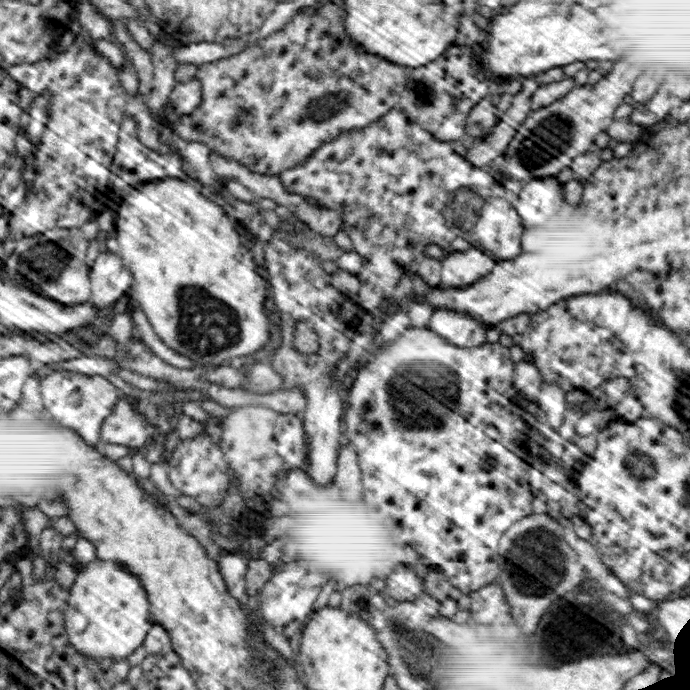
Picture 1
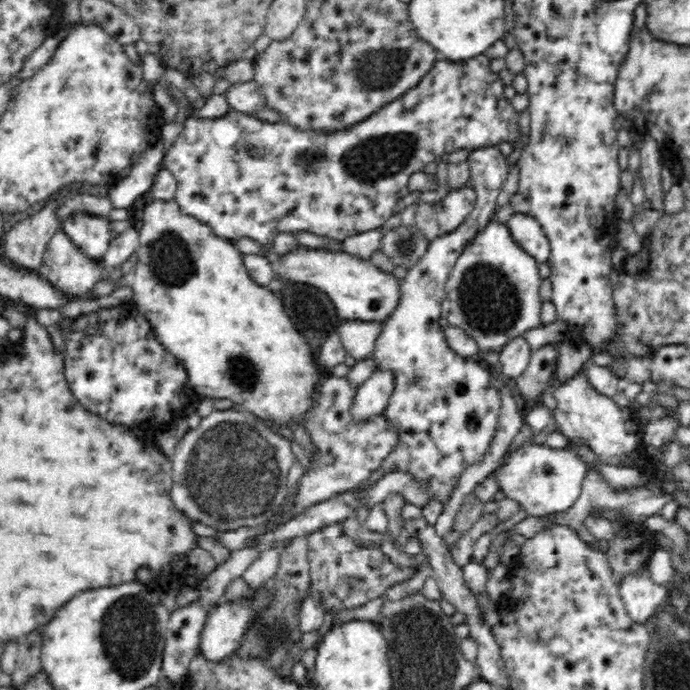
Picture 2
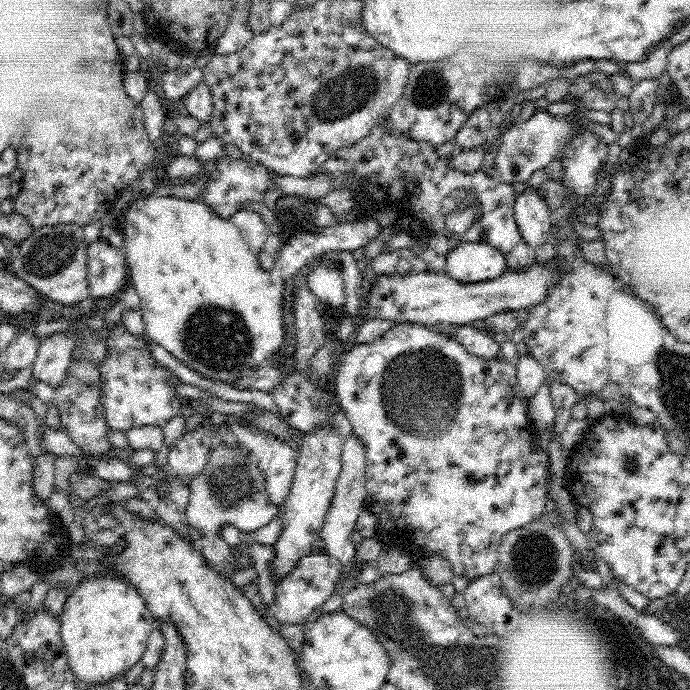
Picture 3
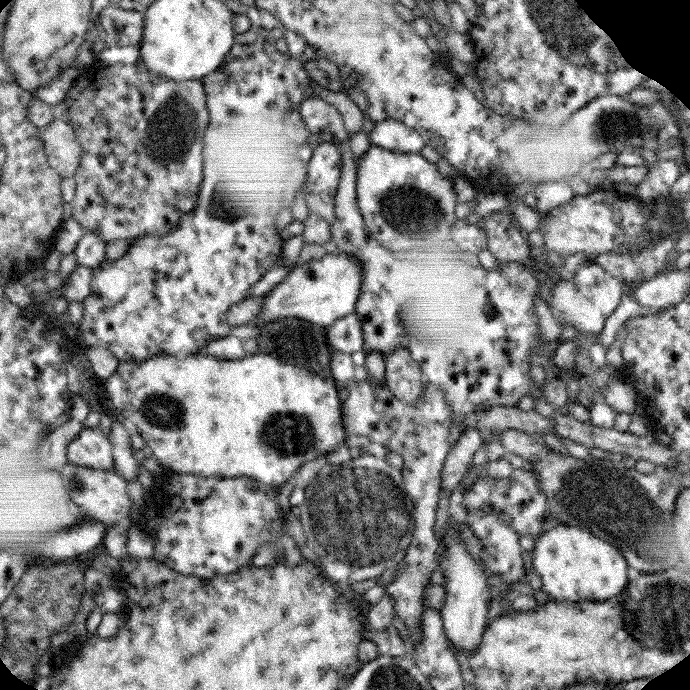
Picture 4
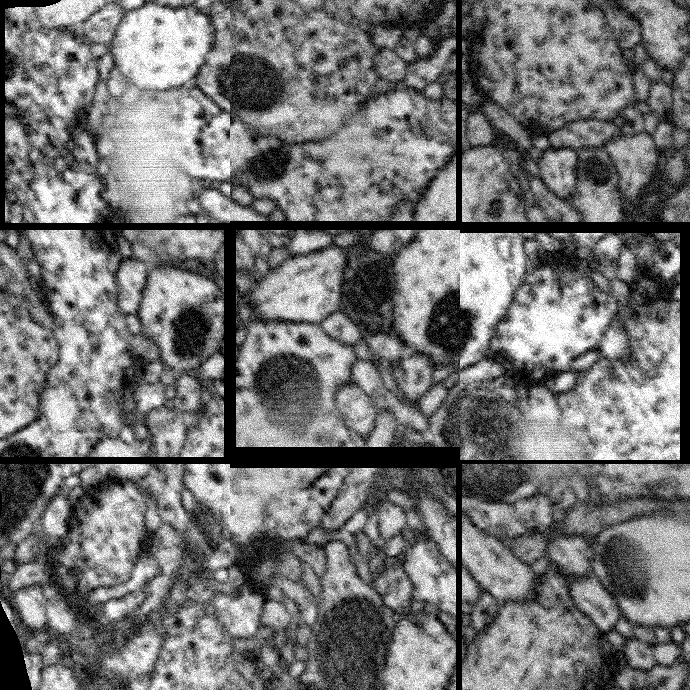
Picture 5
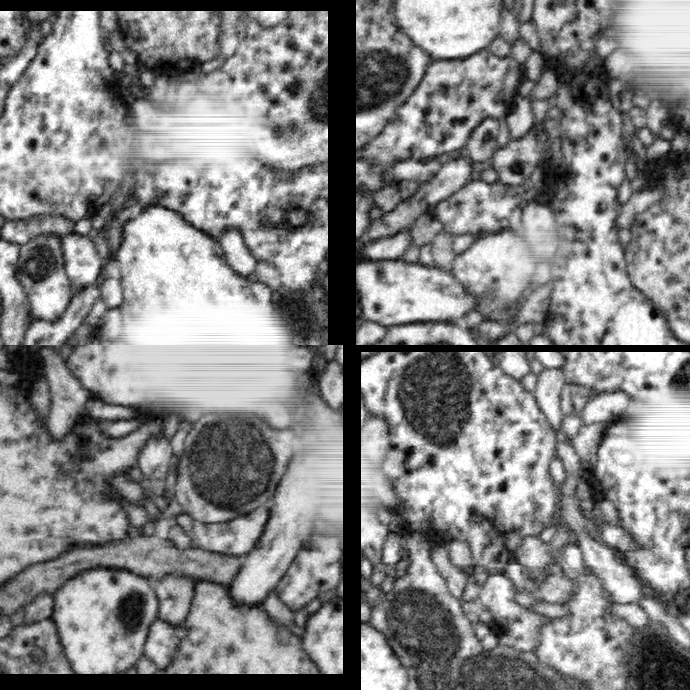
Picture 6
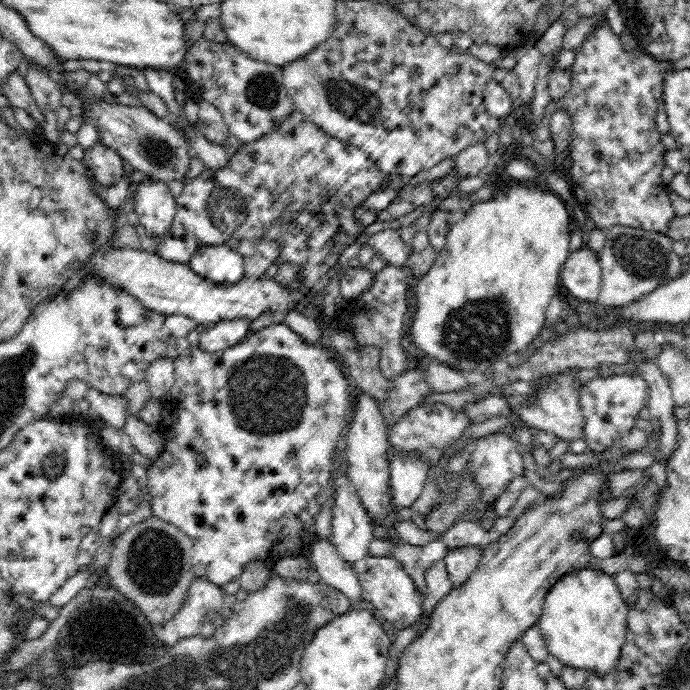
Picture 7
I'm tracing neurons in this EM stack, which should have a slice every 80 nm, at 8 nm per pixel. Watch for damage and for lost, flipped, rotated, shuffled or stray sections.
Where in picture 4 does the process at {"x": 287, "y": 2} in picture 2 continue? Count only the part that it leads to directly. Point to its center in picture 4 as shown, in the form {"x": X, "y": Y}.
{"x": 62, "y": 148}

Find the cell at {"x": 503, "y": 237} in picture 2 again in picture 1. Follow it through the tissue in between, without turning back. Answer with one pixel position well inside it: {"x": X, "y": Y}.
{"x": 463, "y": 269}

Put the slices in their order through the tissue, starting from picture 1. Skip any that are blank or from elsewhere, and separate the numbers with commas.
1, 7, 3, 6, 5, 4, 2

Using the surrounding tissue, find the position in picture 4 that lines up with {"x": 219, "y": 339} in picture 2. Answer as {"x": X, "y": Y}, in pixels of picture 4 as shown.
{"x": 252, "y": 430}

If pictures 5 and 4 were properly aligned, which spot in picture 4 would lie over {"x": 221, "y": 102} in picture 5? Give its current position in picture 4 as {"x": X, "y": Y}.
{"x": 202, "y": 119}

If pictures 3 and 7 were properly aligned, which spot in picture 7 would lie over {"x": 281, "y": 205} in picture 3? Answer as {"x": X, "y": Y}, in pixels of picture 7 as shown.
{"x": 408, "y": 205}

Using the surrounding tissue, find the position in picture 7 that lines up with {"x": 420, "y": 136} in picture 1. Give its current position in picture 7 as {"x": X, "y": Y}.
{"x": 269, "y": 136}

